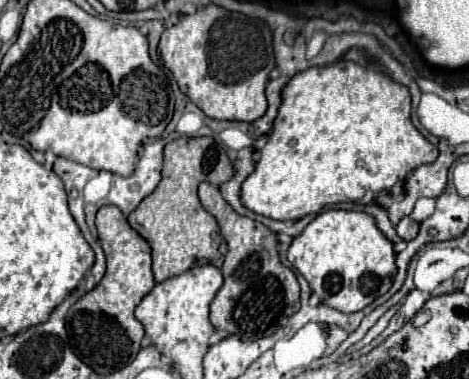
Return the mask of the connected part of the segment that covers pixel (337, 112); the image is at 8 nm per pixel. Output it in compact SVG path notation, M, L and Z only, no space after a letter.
M340 60L328 66L312 66L304 72L298 72L282 90L282 106L278 110L278 116L274 120L274 128L270 132L270 140L268 144L260 150L260 158L256 162L254 172L244 180L242 184L242 204L248 206L250 210L254 210L256 214L274 218L274 220L298 220L306 214L318 214L322 210L324 204L336 204L336 202L346 202L346 200L362 200L366 192L380 192L380 190L388 190L392 188L398 180L404 180L412 170L416 170L422 164L430 164L438 158L438 148L436 148L436 156L434 156L434 144L428 142L412 124L410 118L412 112L412 98L410 92L406 90L406 86L402 86L400 82L394 82L392 78L386 78L384 72L380 70L372 70L372 68L364 68L352 60Z

